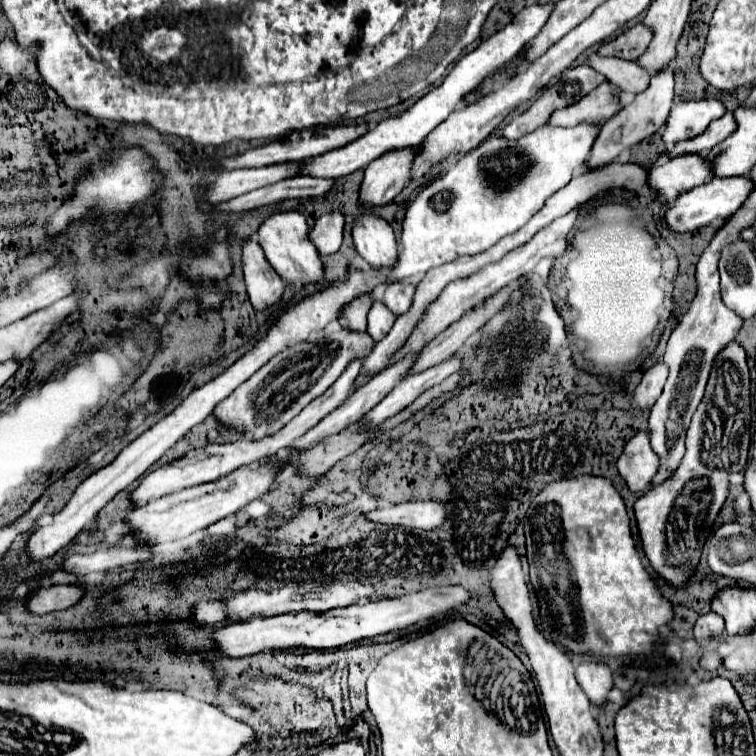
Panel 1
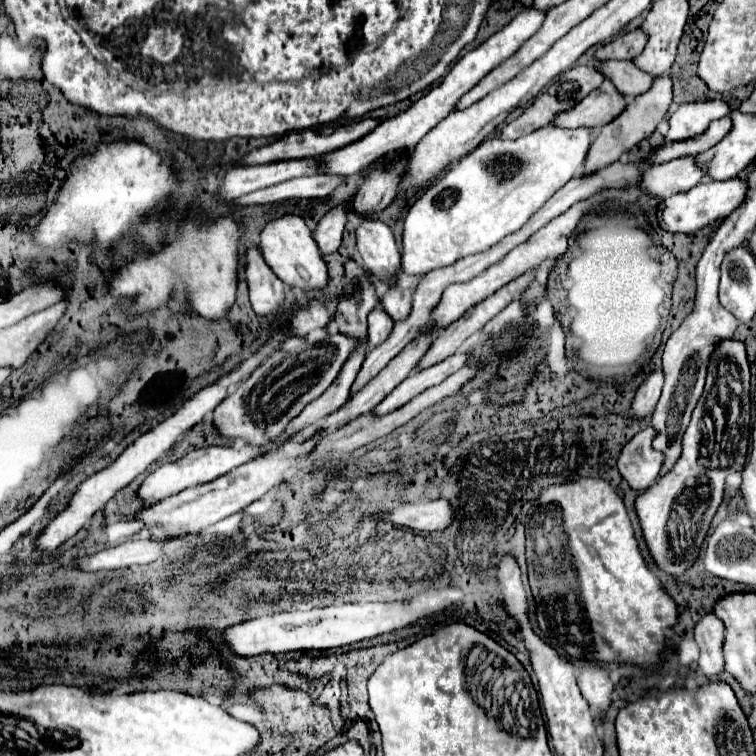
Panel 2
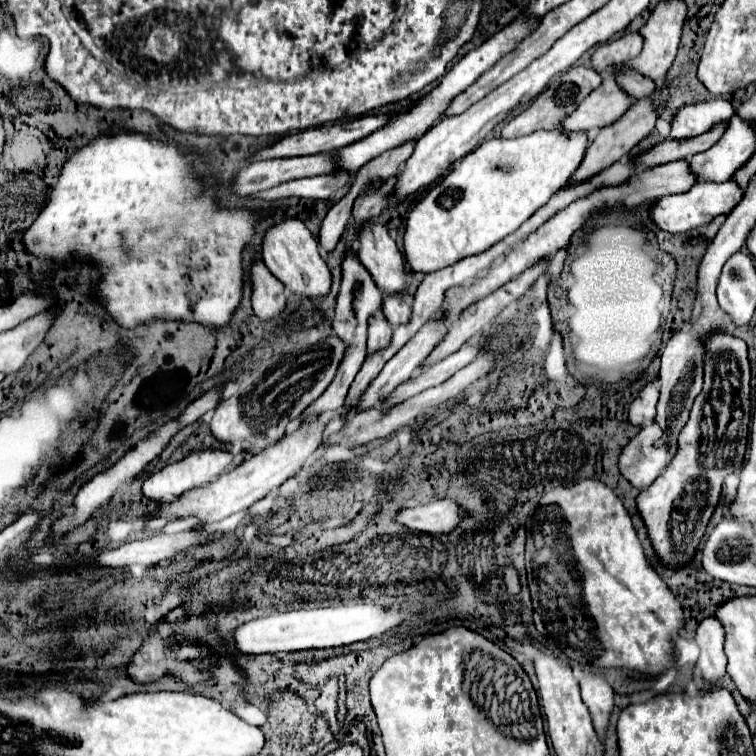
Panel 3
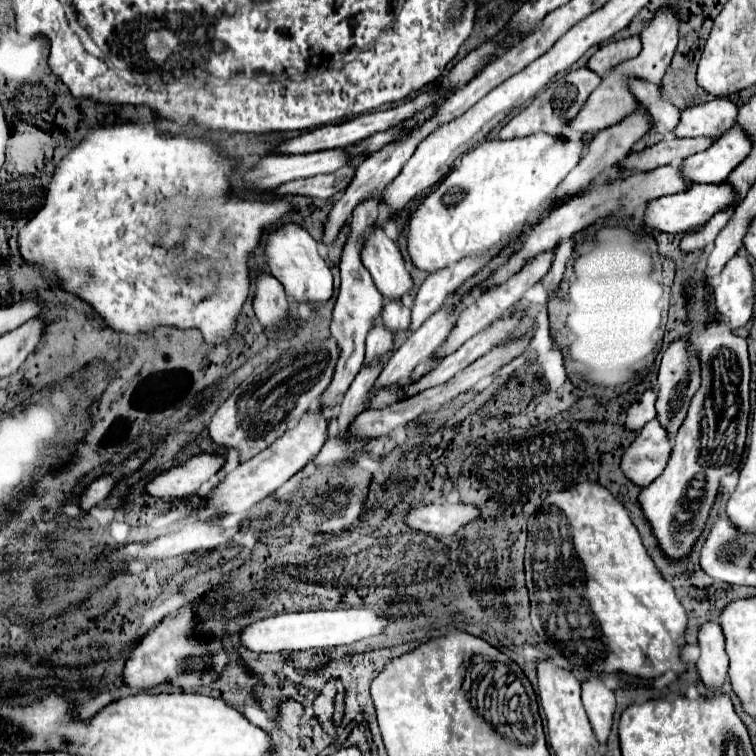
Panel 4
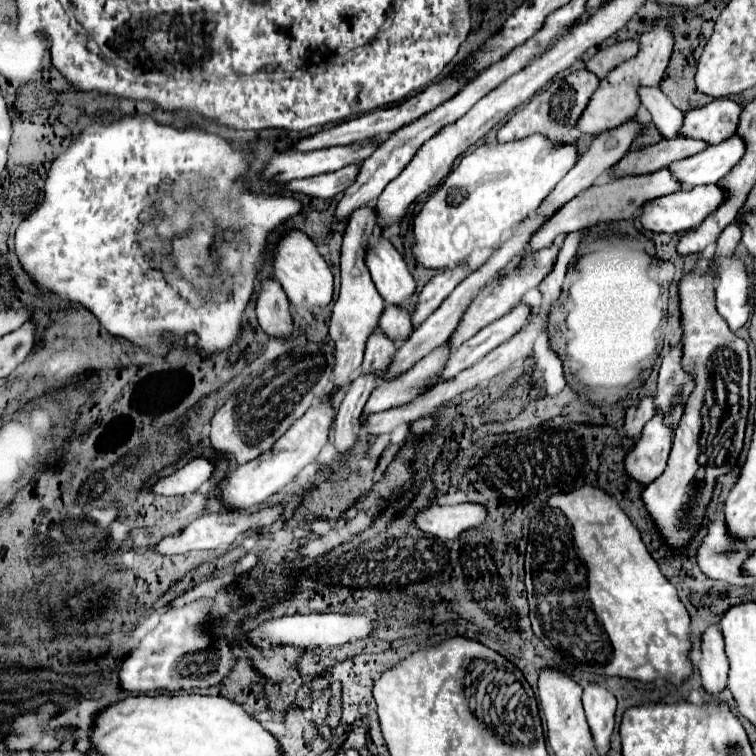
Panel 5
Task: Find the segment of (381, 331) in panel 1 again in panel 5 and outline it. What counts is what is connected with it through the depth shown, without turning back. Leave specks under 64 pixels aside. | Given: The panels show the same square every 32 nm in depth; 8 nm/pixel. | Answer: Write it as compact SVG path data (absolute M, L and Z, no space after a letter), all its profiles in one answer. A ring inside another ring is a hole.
M376 328L366 342L362 372L372 372L372 368L376 368L376 372L384 372L384 368L388 368L388 360L392 360L394 354L394 342L380 328Z

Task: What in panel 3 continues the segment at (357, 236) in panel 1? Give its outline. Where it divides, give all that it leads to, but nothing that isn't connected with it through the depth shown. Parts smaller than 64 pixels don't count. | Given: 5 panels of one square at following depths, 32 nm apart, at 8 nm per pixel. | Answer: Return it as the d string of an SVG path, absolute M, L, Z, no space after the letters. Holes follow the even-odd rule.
M366 222L358 232L360 260L372 274L378 288L382 288L386 294L404 288L404 260L396 242L388 234L388 228L378 222Z

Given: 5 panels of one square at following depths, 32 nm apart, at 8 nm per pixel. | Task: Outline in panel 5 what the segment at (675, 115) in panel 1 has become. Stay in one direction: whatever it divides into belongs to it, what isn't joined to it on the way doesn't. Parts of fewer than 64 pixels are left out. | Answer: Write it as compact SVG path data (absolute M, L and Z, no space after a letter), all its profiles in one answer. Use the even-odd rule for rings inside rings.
M716 98L702 108L684 112L684 122L680 136L708 140L708 144L718 144L724 136L732 136L738 128L740 106L728 98Z

